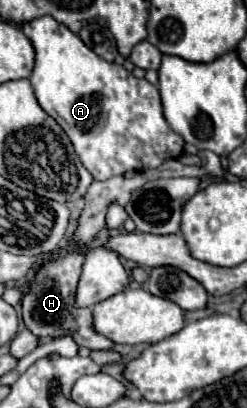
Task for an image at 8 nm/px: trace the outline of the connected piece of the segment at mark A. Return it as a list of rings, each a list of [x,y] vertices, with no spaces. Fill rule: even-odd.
[[[53,16],[23,24],[23,32],[35,48],[35,68],[29,80],[39,106],[67,132],[95,180],[107,180],[127,170],[151,170],[183,154],[185,140],[167,124],[157,86],[135,78],[121,64],[97,56]]]

